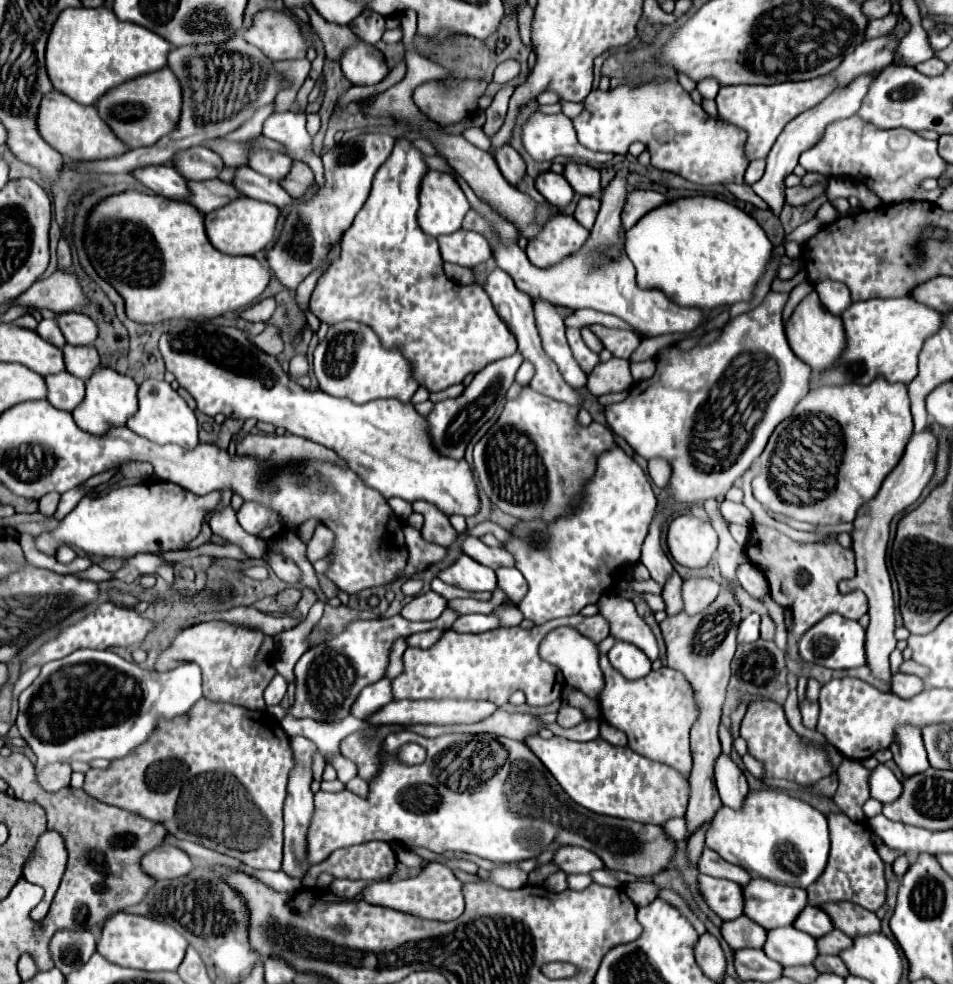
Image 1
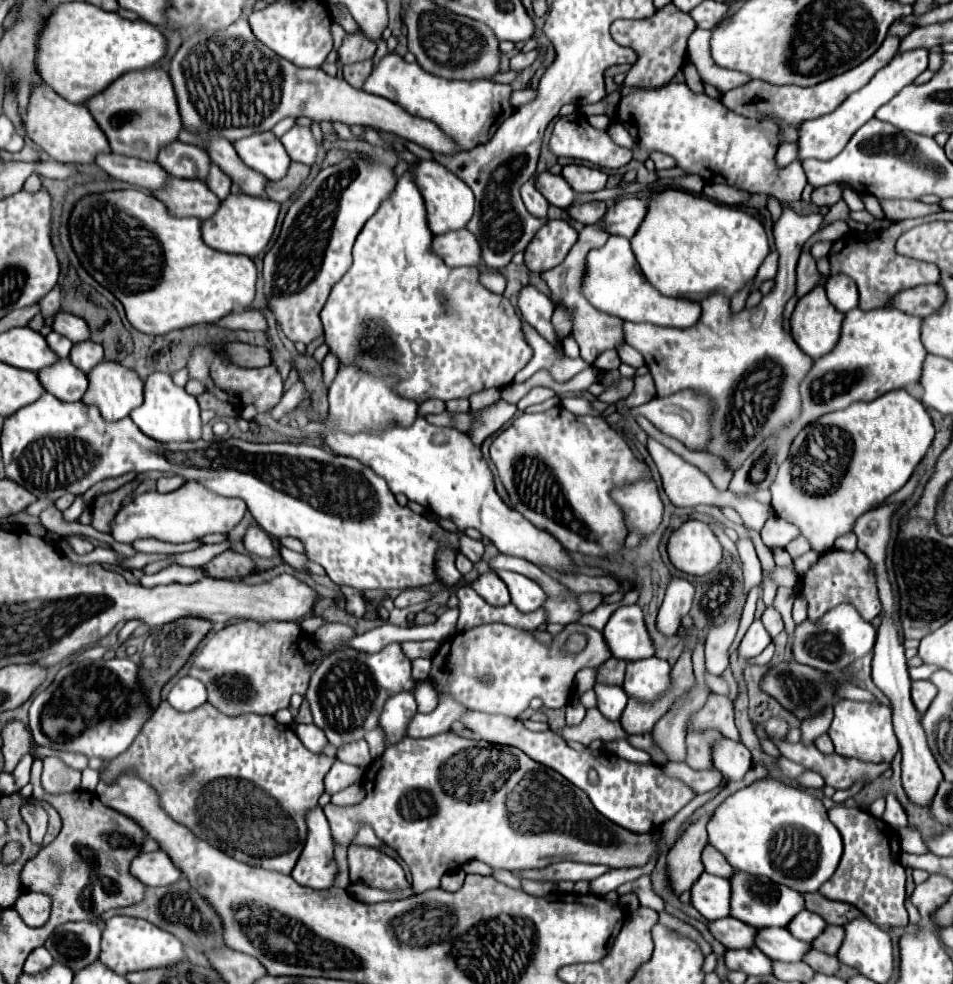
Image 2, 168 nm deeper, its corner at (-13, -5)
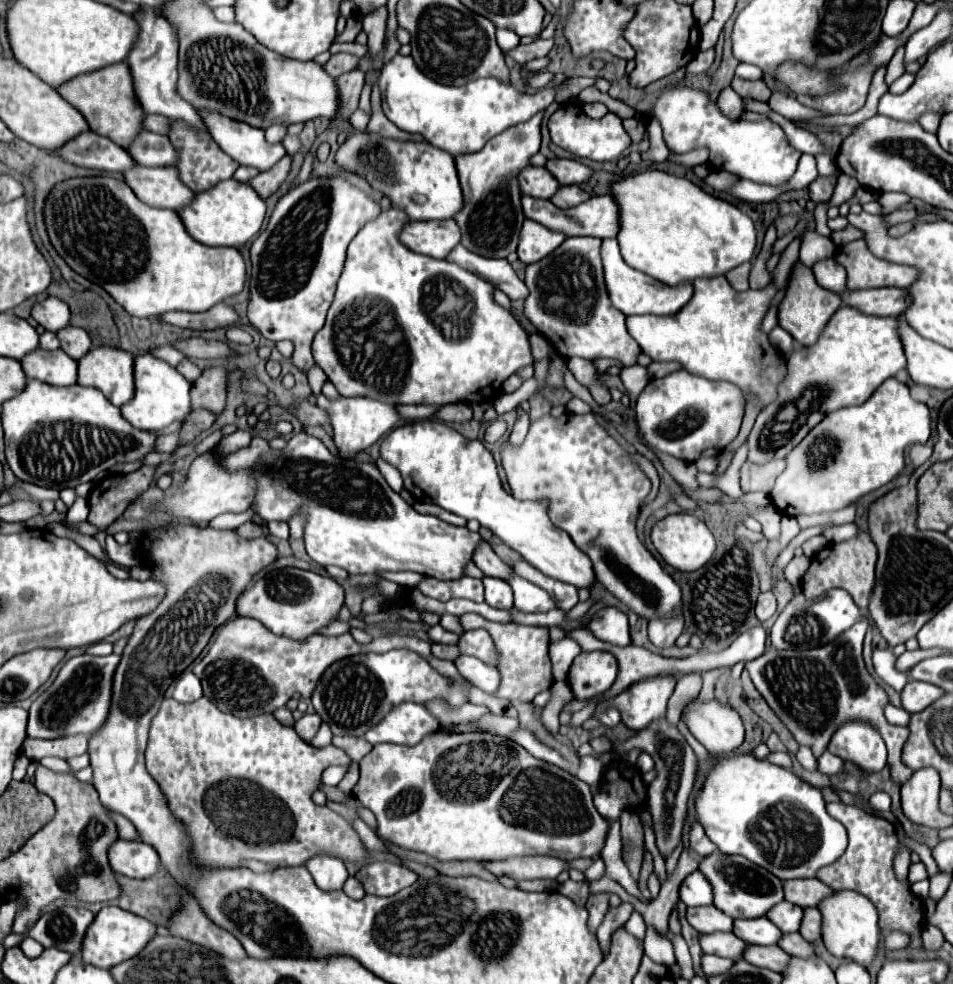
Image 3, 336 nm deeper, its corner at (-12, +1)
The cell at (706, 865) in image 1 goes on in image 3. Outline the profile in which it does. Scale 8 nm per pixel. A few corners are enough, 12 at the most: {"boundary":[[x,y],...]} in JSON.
{"boundary":[[698,822],[690,828],[690,850],[698,858],[716,846]]}

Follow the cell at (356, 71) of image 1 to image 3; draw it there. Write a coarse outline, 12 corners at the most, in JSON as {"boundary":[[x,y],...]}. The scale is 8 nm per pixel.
{"boundary":[[410,56],[380,74],[400,130],[472,154],[554,102],[496,78],[442,86]]}

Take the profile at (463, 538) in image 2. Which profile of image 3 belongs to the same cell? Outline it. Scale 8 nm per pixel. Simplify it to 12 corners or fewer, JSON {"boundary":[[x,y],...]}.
{"boundary":[[488,542],[474,554],[486,576],[508,580],[514,570],[494,554]]}

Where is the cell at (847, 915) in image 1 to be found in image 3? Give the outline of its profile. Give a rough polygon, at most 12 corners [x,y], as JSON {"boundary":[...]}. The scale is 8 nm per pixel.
{"boundary":[[818,878],[784,880],[784,900],[818,906],[832,888]]}

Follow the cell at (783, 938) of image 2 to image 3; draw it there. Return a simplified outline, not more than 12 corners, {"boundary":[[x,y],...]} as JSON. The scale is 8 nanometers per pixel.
{"boundary":[[768,918],[734,920],[746,944],[776,944],[782,932]]}

